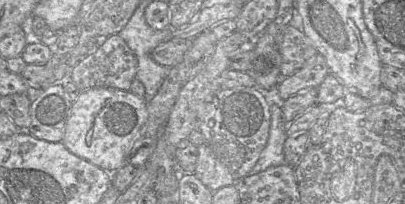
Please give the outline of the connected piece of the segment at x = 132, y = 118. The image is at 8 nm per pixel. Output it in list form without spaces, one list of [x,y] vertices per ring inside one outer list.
[[[94,87],[80,91],[72,103],[62,144],[73,155],[113,174],[130,153],[138,132],[147,119],[147,100],[114,88]]]

